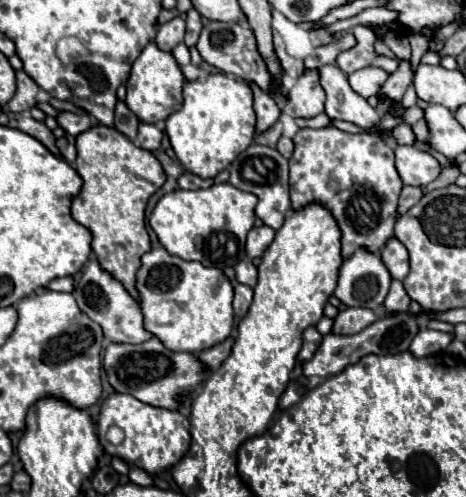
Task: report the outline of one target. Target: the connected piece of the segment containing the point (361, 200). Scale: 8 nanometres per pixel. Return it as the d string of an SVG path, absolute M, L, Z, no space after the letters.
M301 128L293 136L295 152L289 158L291 204L301 208L317 202L329 208L343 232L343 256L361 246L371 252L383 248L397 220L397 198L403 188L393 164L393 148L373 134L349 134L337 128Z

